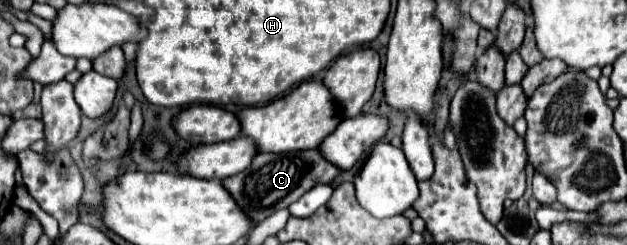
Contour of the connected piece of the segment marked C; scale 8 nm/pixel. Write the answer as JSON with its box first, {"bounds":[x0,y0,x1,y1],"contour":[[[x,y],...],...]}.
{"bounds":[222,149,342,221],"contour":[[[306,149],[298,153],[258,153],[248,169],[234,177],[226,177],[222,183],[254,221],[262,221],[278,209],[286,209],[290,203],[298,201],[314,185],[330,185],[340,173],[342,171],[336,169],[336,165],[330,165],[330,161],[322,157],[320,149]]]}

